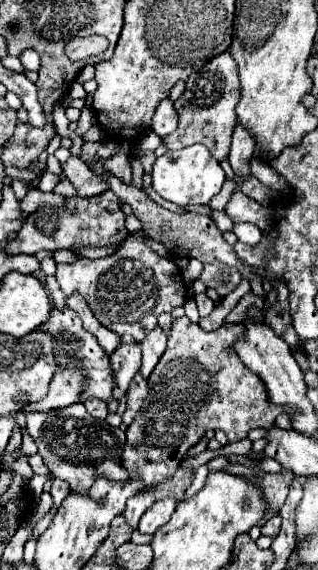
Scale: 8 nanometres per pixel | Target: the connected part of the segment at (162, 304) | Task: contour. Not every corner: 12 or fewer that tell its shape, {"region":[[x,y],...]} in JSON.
{"region":[[141,231],[109,257],[57,263],[101,325],[137,343],[187,299]]}

